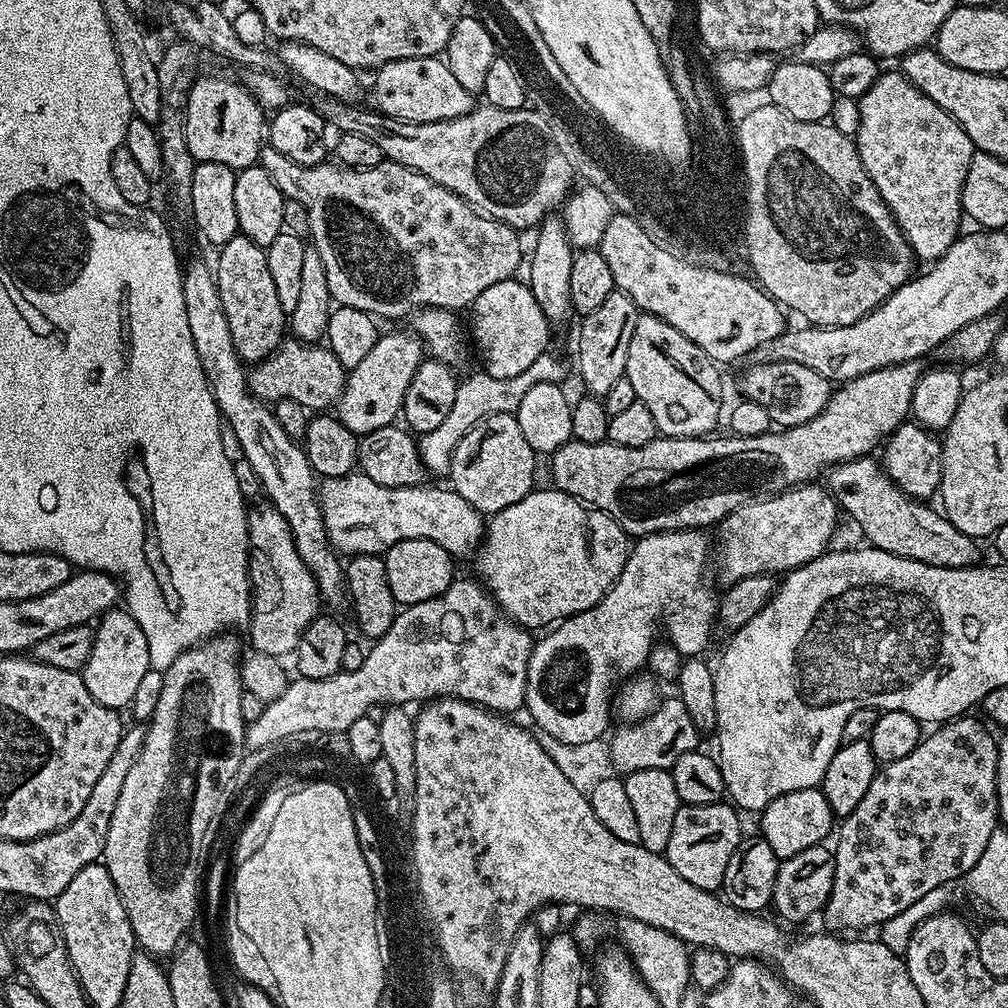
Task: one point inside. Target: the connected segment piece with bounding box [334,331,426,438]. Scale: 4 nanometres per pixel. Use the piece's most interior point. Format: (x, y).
(374, 391)

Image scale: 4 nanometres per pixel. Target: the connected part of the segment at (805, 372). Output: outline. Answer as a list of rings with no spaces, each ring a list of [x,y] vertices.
[[[766,362],[765,364],[753,363],[752,369],[745,374],[740,380],[740,388],[743,399],[758,402],[758,406],[766,409],[766,414],[770,414],[773,425],[780,428],[793,428],[802,422],[810,422],[810,418],[814,418],[826,406],[830,395],[830,381],[822,378],[822,374],[818,374],[814,370],[810,370],[810,366],[802,366],[798,362]]]

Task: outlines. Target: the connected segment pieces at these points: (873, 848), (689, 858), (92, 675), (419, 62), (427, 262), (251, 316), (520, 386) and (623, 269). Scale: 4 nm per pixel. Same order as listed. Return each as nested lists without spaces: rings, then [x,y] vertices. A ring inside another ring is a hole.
[[[965,714],[955,720],[950,720],[944,723],[941,723],[939,727],[935,730],[929,731],[932,732],[923,737],[921,739],[920,744],[918,746],[914,746],[914,750],[910,750],[910,754],[906,754],[906,758],[898,758],[894,762],[890,762],[889,764],[883,765],[877,771],[876,777],[870,782],[870,790],[866,790],[866,795],[862,797],[862,802],[858,802],[858,806],[854,806],[854,810],[849,814],[849,816],[843,817],[839,821],[838,831],[835,833],[834,841],[836,840],[836,844],[834,843],[834,855],[836,858],[836,865],[834,866],[834,886],[832,887],[832,893],[830,894],[830,898],[828,899],[828,903],[822,913],[822,919],[824,919],[825,929],[828,930],[840,930],[836,928],[872,928],[875,929],[877,926],[886,922],[887,919],[892,919],[896,914],[902,913],[902,911],[915,909],[915,904],[919,902],[919,900],[924,900],[927,898],[931,892],[936,892],[939,890],[943,884],[948,884],[951,880],[959,881],[967,872],[972,869],[974,866],[974,862],[978,862],[978,858],[982,858],[982,850],[986,850],[986,842],[990,842],[990,838],[992,837],[992,833],[997,831],[998,828],[998,792],[996,790],[996,779],[998,778],[998,750],[1000,749],[1000,745],[998,743],[997,737],[994,735],[991,736],[990,733],[987,732],[986,729],[983,728],[982,725],[979,724],[978,721],[972,717],[972,714]]]
[[[731,803],[685,804],[674,817],[674,831],[670,834],[667,857],[670,866],[694,886],[715,893],[723,885],[730,854],[740,845],[740,816]]]
[[[113,610],[99,617],[94,628],[93,648],[84,664],[82,675],[86,690],[90,690],[90,694],[94,694],[98,702],[102,702],[102,706],[127,709],[137,693],[141,679],[151,668],[150,646],[146,646],[146,634],[142,634],[142,626],[134,622],[128,611]]]
[[[423,56],[395,60],[377,69],[373,76],[375,76],[372,86],[373,109],[381,115],[410,124],[426,124],[462,117],[472,111],[476,104],[473,93],[462,89],[458,78],[450,73],[447,61],[441,57]]]
[[[270,146],[261,148],[258,164],[259,167],[266,170],[266,174],[270,174],[274,186],[278,186],[285,201],[293,200],[306,206],[306,214],[310,214],[310,230],[312,231],[310,240],[321,256],[325,266],[326,281],[329,282],[329,292],[339,307],[369,312],[371,316],[377,318],[385,316],[388,320],[396,320],[399,316],[411,317],[413,313],[422,308],[467,309],[476,301],[478,294],[482,294],[482,290],[486,290],[486,286],[494,286],[494,282],[513,279],[519,268],[521,271],[522,260],[520,264],[520,240],[516,237],[519,236],[517,229],[476,211],[461,196],[438,186],[438,182],[426,178],[426,174],[415,172],[413,168],[391,162],[385,162],[373,168],[345,168],[335,162],[302,166],[298,162],[290,162],[290,158],[286,158],[286,154],[278,154],[278,150],[274,150]]]
[[[239,234],[223,244],[219,252],[216,264],[214,260],[214,275],[222,298],[222,310],[226,312],[230,338],[234,340],[234,350],[245,362],[264,360],[286,339],[286,314],[270,278],[268,253],[250,242],[250,238]]]
[[[546,351],[538,358],[534,358],[534,362],[530,362],[530,367],[522,370],[522,374],[514,374],[514,378],[505,380],[494,378],[489,372],[483,370],[477,370],[473,376],[468,376],[465,380],[463,377],[457,383],[454,406],[450,409],[450,414],[446,414],[446,419],[436,429],[423,433],[419,437],[418,447],[425,469],[431,475],[433,472],[434,475],[443,477],[450,470],[452,455],[458,442],[462,442],[462,438],[466,438],[468,431],[478,422],[482,422],[482,418],[503,412],[515,413],[518,402],[522,402],[530,386],[538,386],[542,382],[560,384],[563,381],[564,364],[558,357],[552,355],[551,351]]]
[[[614,214],[606,226],[606,234],[602,234],[598,245],[602,258],[606,258],[606,266],[610,266],[610,274],[614,274],[616,288],[625,292],[635,302],[637,309],[641,313],[662,318],[662,322],[670,322],[670,326],[674,326],[674,330],[686,334],[686,338],[690,338],[690,342],[697,344],[711,360],[715,360],[717,365],[720,366],[725,366],[724,364],[730,363],[731,360],[740,360],[743,356],[747,357],[755,348],[762,346],[762,342],[770,342],[770,338],[778,338],[781,332],[785,331],[786,323],[784,324],[784,317],[786,316],[781,307],[766,294],[756,292],[755,288],[750,288],[748,284],[743,284],[742,276],[734,276],[732,274],[719,275],[717,271],[709,271],[707,269],[696,271],[696,267],[684,267],[684,264],[680,264],[680,261],[684,258],[683,255],[677,254],[675,251],[672,253],[670,249],[663,248],[660,244],[655,244],[652,241],[651,234],[644,228],[646,228],[645,225],[634,217]]]

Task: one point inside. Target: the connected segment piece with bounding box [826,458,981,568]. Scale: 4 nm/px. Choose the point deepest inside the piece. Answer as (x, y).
(887, 517)

